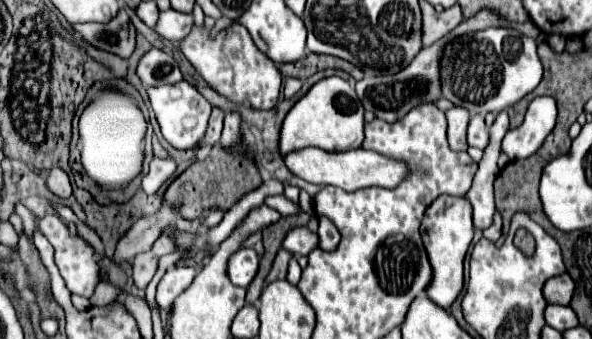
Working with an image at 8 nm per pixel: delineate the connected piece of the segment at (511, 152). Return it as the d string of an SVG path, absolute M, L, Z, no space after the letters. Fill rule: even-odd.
M536 97L530 103L524 123L510 129L502 139L502 151L510 159L528 159L534 155L556 123L556 103L552 97Z

